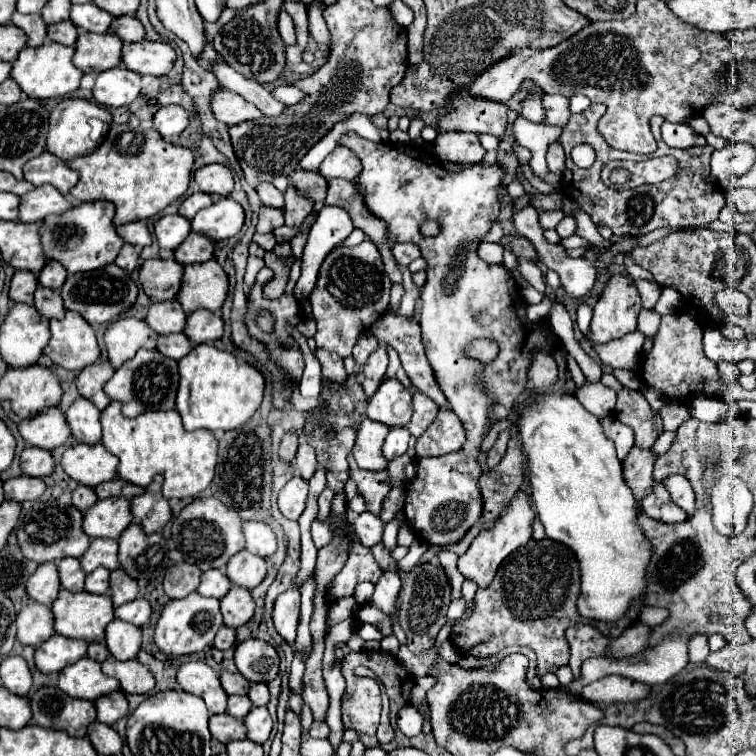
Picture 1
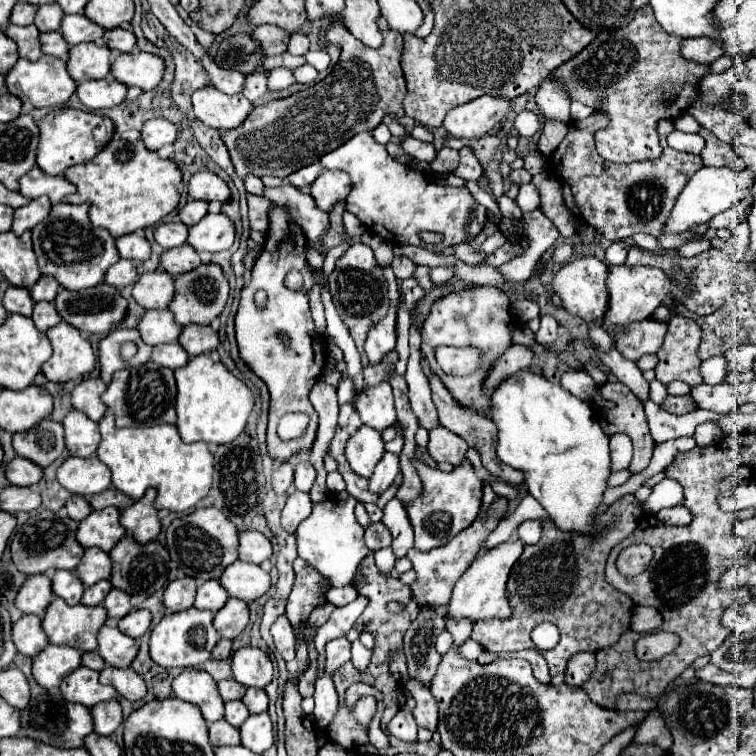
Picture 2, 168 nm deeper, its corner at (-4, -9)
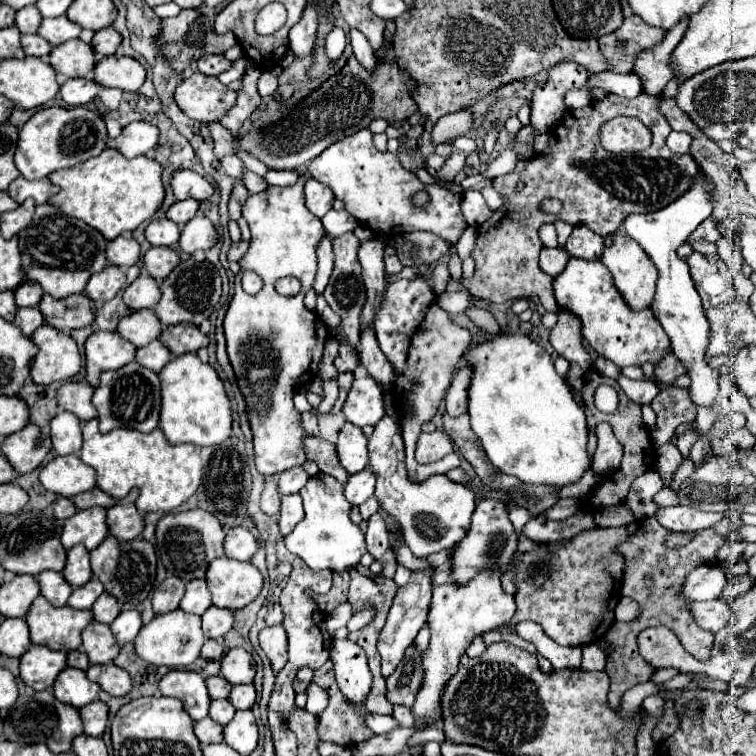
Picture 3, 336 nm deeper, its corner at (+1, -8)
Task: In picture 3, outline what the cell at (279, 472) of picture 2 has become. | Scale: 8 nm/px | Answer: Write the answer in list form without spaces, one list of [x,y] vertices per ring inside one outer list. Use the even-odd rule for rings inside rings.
[[[267,482],[261,494],[261,510],[267,516],[277,518],[279,514],[279,492],[277,492],[277,484],[275,482]]]

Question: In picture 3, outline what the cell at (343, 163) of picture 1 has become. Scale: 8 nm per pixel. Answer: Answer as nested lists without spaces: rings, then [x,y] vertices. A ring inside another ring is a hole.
[[[309,178],[305,184],[305,206],[317,216],[323,218],[333,208],[333,192],[329,186],[323,186],[315,178]]]

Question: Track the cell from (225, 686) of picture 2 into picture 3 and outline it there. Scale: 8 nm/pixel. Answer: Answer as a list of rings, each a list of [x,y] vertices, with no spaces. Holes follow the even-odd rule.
[[[221,676],[207,678],[207,680],[205,680],[205,686],[207,686],[207,690],[209,690],[209,696],[211,696],[211,698],[229,698],[231,684],[229,684],[229,682],[225,682],[225,678],[221,678]]]

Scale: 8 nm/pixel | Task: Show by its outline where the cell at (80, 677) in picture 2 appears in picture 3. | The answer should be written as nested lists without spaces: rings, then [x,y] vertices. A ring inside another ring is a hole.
[[[69,666],[61,670],[61,674],[57,676],[53,684],[55,698],[73,708],[83,708],[85,704],[91,704],[93,700],[97,700],[99,690],[101,688],[95,682],[87,680],[85,672],[77,668],[69,668]]]

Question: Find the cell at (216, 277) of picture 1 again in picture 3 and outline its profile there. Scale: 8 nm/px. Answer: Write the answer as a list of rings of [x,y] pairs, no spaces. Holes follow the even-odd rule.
[[[189,258],[185,262],[179,262],[173,268],[173,272],[159,284],[159,288],[161,288],[161,300],[153,310],[163,326],[171,326],[177,322],[191,322],[199,326],[203,320],[211,316],[221,298],[221,276],[219,270],[209,260],[195,262],[193,258]]]

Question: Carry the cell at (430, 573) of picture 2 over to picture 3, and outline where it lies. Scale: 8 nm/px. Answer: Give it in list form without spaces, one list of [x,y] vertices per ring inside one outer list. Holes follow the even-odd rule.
[[[419,570],[419,572],[413,572],[411,580],[403,588],[397,590],[397,596],[393,600],[393,606],[389,610],[389,616],[387,616],[387,622],[385,622],[385,626],[381,630],[381,636],[379,636],[379,642],[377,642],[377,650],[381,654],[381,674],[385,678],[395,672],[397,664],[405,656],[405,650],[411,646],[411,642],[415,640],[417,632],[427,622],[429,602],[431,602],[431,594],[433,594],[431,580],[433,580],[433,572],[431,570]]]

